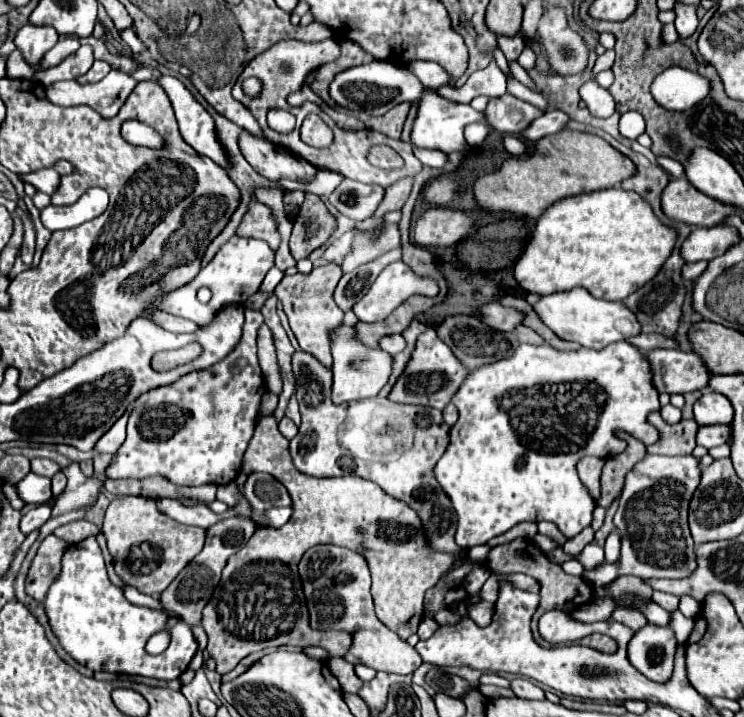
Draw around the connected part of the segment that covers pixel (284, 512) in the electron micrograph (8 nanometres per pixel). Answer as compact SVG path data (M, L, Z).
M271 508L265 512L267 522L263 526L271 526L271 528L279 528L287 522L287 518L291 516L291 508Z

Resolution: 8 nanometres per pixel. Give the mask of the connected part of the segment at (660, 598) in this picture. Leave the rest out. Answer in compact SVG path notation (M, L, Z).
M653 592L653 600L665 608L667 612L675 612L677 610L677 604L679 604L679 598L673 596L673 594L665 594L665 592Z

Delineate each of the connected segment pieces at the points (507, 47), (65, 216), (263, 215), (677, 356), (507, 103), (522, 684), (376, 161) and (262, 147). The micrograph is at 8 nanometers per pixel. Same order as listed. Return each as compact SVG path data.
M499 36L497 42L499 42L499 48L503 50L507 62L515 62L519 58L519 54L523 52L523 48L525 48L525 42L521 40L521 36L513 36L513 38Z
M89 188L75 204L71 206L47 206L41 210L41 222L47 230L67 230L81 226L103 214L107 208L109 196L103 188Z
M257 200L251 202L249 212L245 214L241 226L237 228L237 234L239 236L247 236L247 238L265 240L273 250L277 250L279 240L281 240L279 238L279 232L275 228L271 210L267 206L263 206L263 204L259 204Z
M651 350L645 354L655 374L653 382L659 392L685 394L703 390L709 380L709 370L693 352L681 350Z
M505 94L499 98L489 98L487 108L483 112L485 122L497 130L497 132L505 132L505 134L519 134L525 126L529 126L529 122L537 116L541 116L543 112L535 106L531 106L529 102L523 102L519 98L515 98L513 94Z
M523 678L511 680L511 690L515 692L515 696L525 698L525 700L543 700L543 698L545 698L543 690L541 690L535 682L523 680Z
M373 146L367 154L367 160L373 164L373 166L379 166L379 168L385 168L385 170L391 170L391 168L401 168L403 166L403 158L391 150L389 146Z
M241 132L239 146L241 146L241 152L243 152L245 160L261 176L265 176L269 180L289 178L289 180L309 182L317 172L309 162L299 160L291 152L283 150L281 146L274 145L263 140L263 138L251 136L249 132Z

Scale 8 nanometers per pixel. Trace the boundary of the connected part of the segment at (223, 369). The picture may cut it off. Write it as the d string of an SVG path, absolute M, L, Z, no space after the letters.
M245 308L245 321L241 340L235 350L227 354L221 362L213 364L207 370L191 372L185 378L179 378L173 386L161 386L157 390L149 390L135 402L135 408L127 422L127 438L121 448L113 454L111 464L105 470L109 480L125 480L125 478L149 478L163 476L177 486L203 486L203 484L229 484L237 478L241 470L241 458L245 448L253 436L253 428L259 416L261 398L265 394L265 380L261 376L257 356L257 335L263 314L259 310Z

